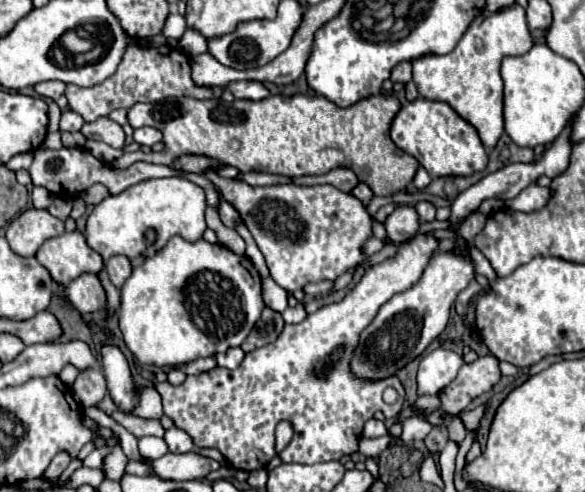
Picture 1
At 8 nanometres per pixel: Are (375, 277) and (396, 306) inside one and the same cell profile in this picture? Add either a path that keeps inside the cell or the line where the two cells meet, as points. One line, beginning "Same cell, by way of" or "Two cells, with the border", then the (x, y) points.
Two cells, with the border (358, 345), (360, 332), (376, 317), (380, 306), (390, 300), (394, 294), (408, 290), (412, 284), (420, 280), (420, 276), (424, 273), (430, 259)

